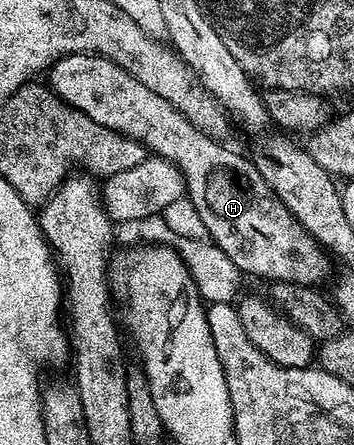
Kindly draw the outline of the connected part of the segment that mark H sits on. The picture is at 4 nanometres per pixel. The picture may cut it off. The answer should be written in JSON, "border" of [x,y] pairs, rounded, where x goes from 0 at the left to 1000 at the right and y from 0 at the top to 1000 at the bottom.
{"border":[[[181,124],[136,153],[130,187],[175,227],[243,254],[254,272],[277,272],[277,281],[299,290],[322,290],[336,303],[390,315],[432,351],[483,364],[520,398],[525,443],[548,461],[548,470],[559,470],[559,488],[571,488],[585,535],[619,553],[692,620],[726,618],[734,627],[774,627],[782,638],[839,636],[879,645],[904,640],[927,616],[941,616],[944,591],[927,566],[884,528],[853,515],[853,506],[819,479],[819,470],[797,461],[788,443],[768,436],[763,416],[751,416],[740,389],[729,389],[720,364],[703,351],[698,357],[695,351],[653,339],[633,330],[644,326],[596,312],[582,299],[537,281],[537,272],[525,272],[525,263],[514,263],[514,254],[503,254],[503,245],[492,245],[492,236],[469,227],[469,218],[452,218],[432,202],[412,200],[412,191],[367,173],[367,164],[322,146],[322,137],[282,124]]]}

